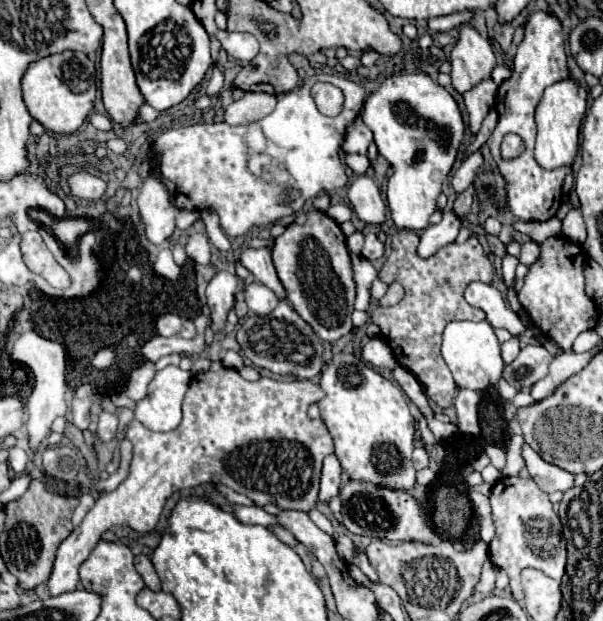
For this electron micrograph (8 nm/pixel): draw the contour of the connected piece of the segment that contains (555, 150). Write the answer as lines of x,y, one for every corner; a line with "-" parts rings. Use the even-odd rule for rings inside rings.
562,80
546,88
542,100
536,106
536,162
544,170
556,170
562,166
572,166
578,154
578,134
580,124
586,112
586,90
580,88
574,80

